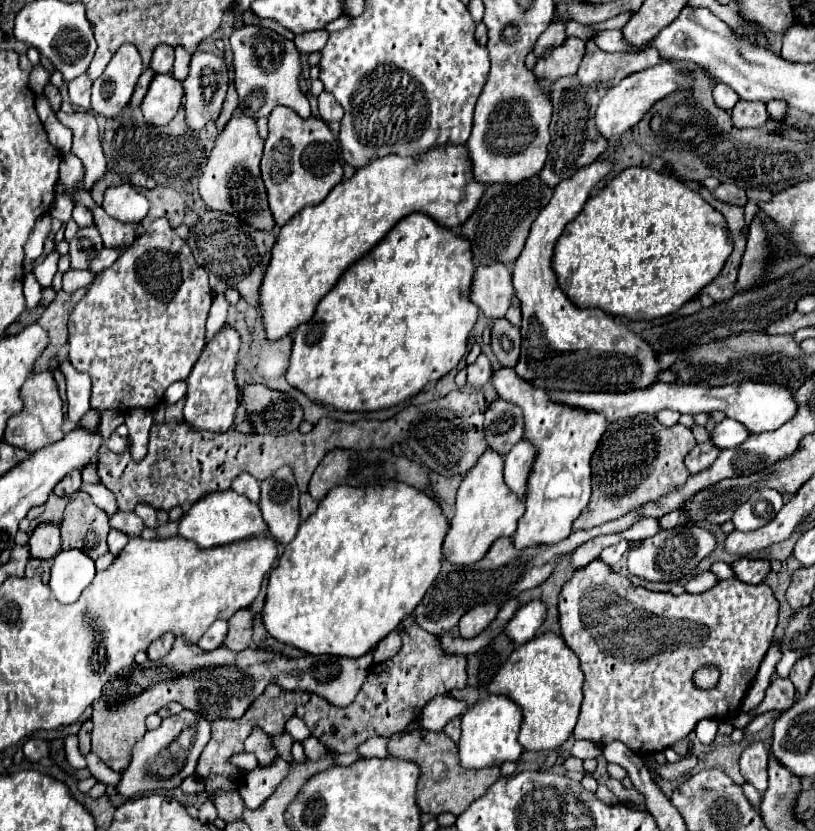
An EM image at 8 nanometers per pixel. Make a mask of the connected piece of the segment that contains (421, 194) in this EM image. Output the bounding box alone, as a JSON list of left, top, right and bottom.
[261,144,485,340]

